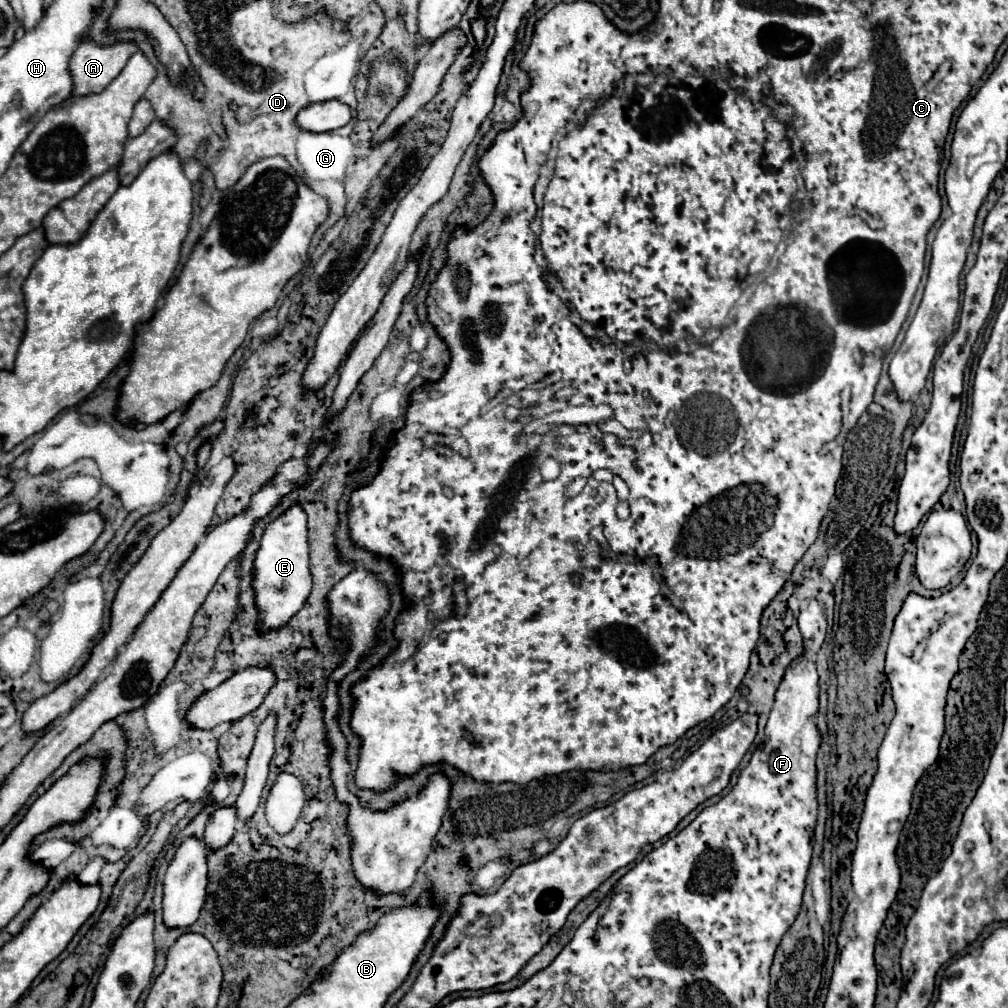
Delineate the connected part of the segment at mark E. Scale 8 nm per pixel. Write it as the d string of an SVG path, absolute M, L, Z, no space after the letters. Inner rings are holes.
M300 502L292 504L278 518L274 518L260 540L252 568L254 604L258 610L258 630L276 632L288 624L288 620L304 606L312 588L312 576L308 568L308 540L306 540L306 512Z

